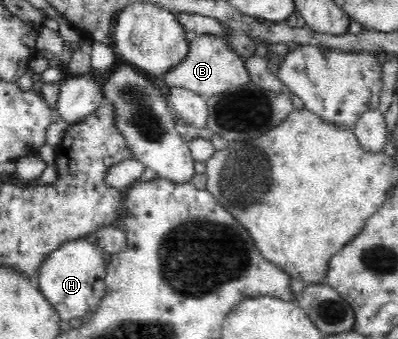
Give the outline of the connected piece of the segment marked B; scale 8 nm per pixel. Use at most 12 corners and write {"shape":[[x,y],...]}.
{"shape":[[200,34],[160,81],[208,99],[251,79],[224,36]]}

